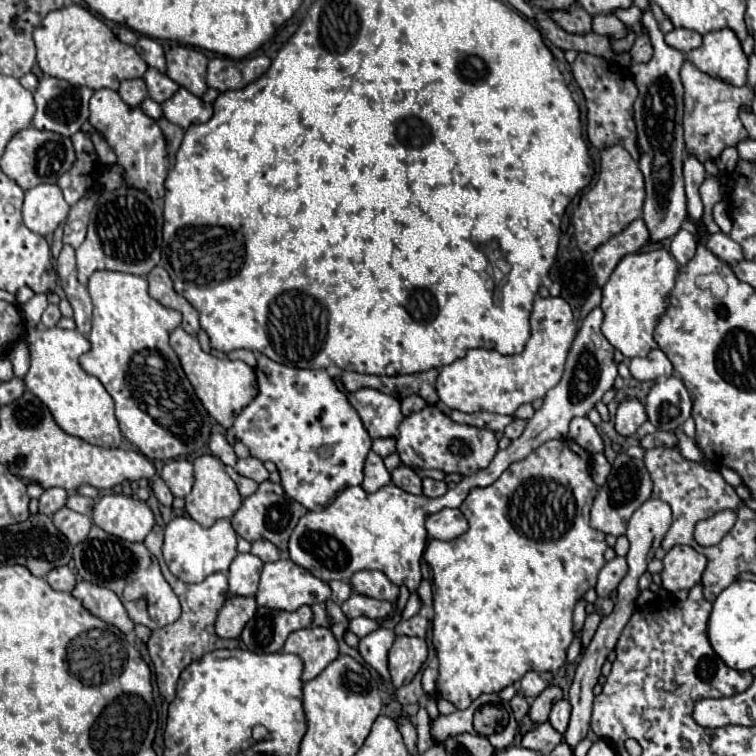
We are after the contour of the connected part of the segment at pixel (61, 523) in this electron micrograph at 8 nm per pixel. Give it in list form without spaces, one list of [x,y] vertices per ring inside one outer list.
[[[67,507],[59,509],[55,515],[53,515],[53,523],[55,527],[73,543],[81,543],[87,539],[89,535],[89,529],[91,529],[91,517],[87,515],[81,515],[77,511],[71,511]]]

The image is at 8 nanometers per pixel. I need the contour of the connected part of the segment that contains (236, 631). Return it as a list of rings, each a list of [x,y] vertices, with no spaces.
[[[229,597],[217,615],[215,633],[223,639],[239,637],[245,623],[255,616],[256,611],[257,603],[254,597]]]

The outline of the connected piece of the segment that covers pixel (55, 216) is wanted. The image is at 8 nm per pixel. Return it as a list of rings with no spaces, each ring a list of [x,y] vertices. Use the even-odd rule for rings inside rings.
[[[41,183],[25,191],[23,201],[23,223],[39,235],[49,235],[57,229],[59,223],[67,219],[69,205],[63,199],[63,193],[57,185]]]

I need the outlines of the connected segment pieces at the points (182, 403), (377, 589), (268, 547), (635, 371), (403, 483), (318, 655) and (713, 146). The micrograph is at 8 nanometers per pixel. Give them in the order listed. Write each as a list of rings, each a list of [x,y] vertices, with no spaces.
[[[95,271],[89,277],[89,295],[93,301],[93,327],[89,333],[91,349],[79,357],[79,365],[97,377],[115,401],[115,417],[123,437],[133,443],[149,459],[169,461],[203,451],[211,435],[211,417],[197,399],[189,379],[185,377],[175,351],[169,345],[169,333],[181,325],[181,313],[163,307],[147,293],[147,279],[131,273]]]
[[[357,571],[349,579],[349,585],[359,595],[383,599],[389,603],[395,603],[399,597],[399,587],[393,585],[381,571]]]
[[[259,539],[259,541],[253,541],[251,543],[251,553],[257,555],[263,563],[271,563],[271,561],[277,561],[281,557],[281,551],[267,539]]]
[[[653,349],[645,359],[631,359],[629,371],[637,381],[651,381],[657,377],[669,377],[673,373],[673,365],[659,349]]]
[[[399,465],[395,471],[391,471],[391,477],[393,477],[393,483],[397,487],[401,487],[403,491],[413,493],[413,495],[421,495],[421,479],[411,467]]]
[[[305,627],[291,633],[283,651],[303,659],[303,681],[317,677],[339,655],[335,635],[327,627]]]
[[[689,61],[683,63],[681,69],[681,81],[685,87],[685,117],[683,117],[683,127],[685,127],[685,153],[697,157],[701,163],[707,159],[719,159],[721,151],[725,147],[735,147],[737,143],[745,141],[749,135],[739,119],[741,107],[751,111],[751,103],[755,97],[755,89],[747,85],[743,87],[733,87],[721,79],[713,79],[699,71],[695,65]]]

